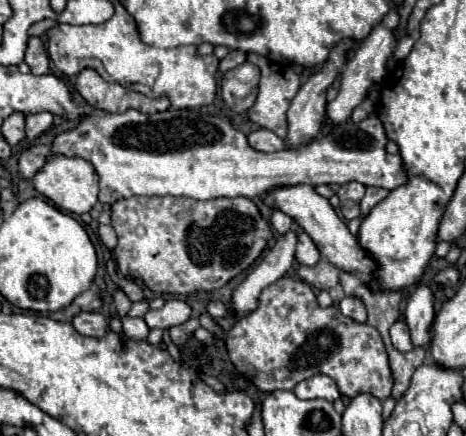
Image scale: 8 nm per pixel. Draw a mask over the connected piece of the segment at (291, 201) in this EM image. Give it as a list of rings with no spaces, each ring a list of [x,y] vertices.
[[[299,183],[299,185],[291,185],[291,187],[275,187],[263,195],[263,203],[269,209],[279,209],[285,215],[289,215],[291,219],[295,219],[299,223],[299,227],[313,239],[319,253],[323,257],[327,257],[335,267],[341,267],[343,271],[349,271],[349,273],[353,273],[353,271],[363,271],[367,275],[373,273],[375,261],[357,245],[357,237],[349,233],[347,225],[337,217],[331,203],[325,197],[321,197],[315,191],[315,187],[311,187],[307,183]]]

